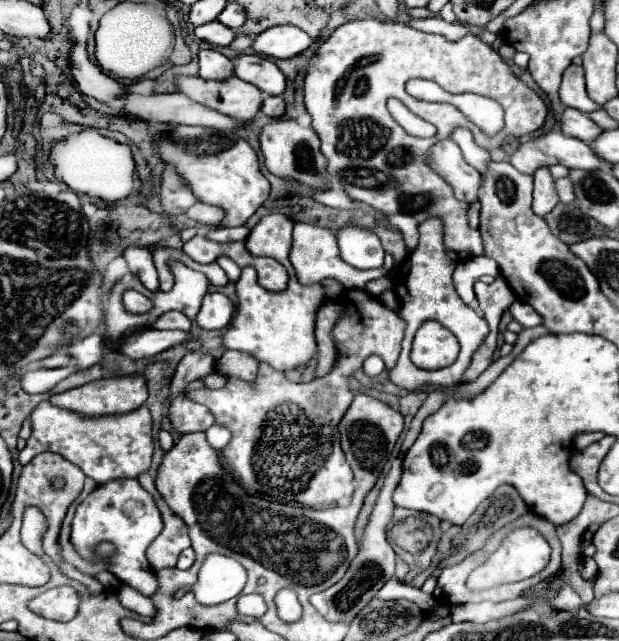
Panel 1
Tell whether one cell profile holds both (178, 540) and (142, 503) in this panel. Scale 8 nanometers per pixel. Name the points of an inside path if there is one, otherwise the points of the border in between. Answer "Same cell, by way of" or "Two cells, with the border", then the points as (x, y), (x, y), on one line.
Two cells, with the border (137, 479), (140, 485), (148, 493), (152, 494), (164, 522), (164, 530), (146, 551), (147, 560), (154, 571)

